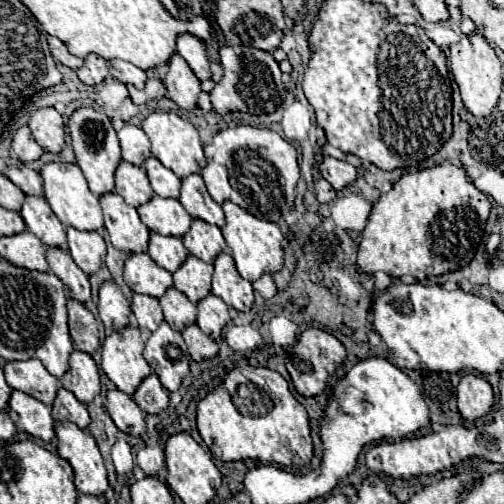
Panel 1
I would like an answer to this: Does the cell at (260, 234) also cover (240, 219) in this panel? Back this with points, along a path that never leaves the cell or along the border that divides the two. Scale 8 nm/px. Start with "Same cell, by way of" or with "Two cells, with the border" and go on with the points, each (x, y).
Same cell, by way of (250, 226)

